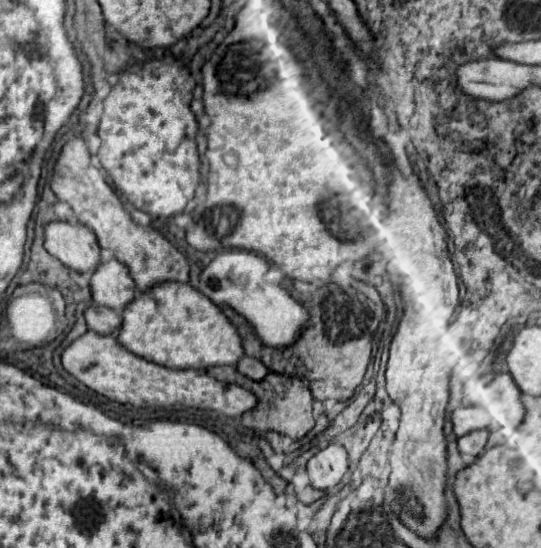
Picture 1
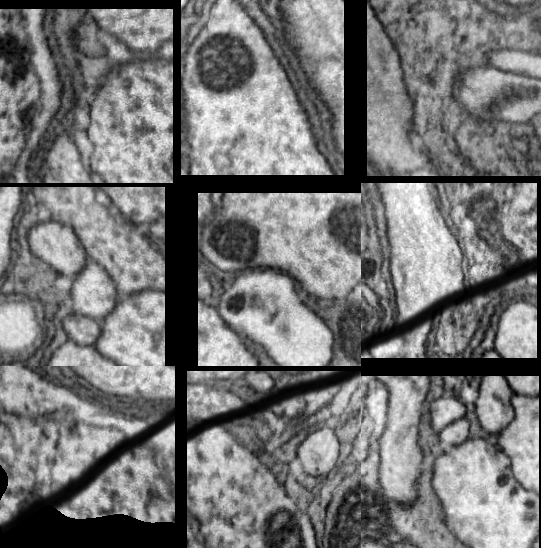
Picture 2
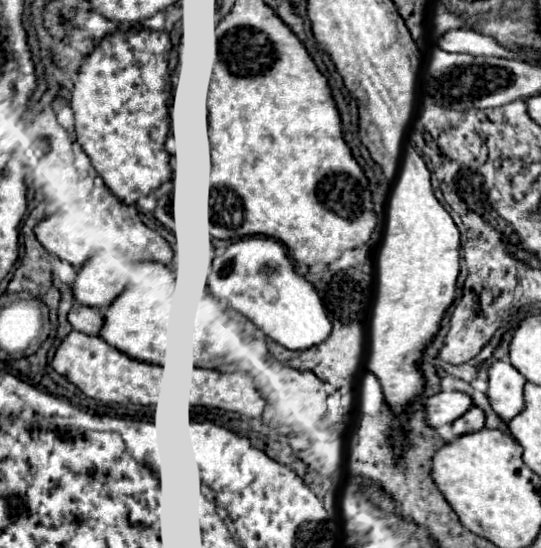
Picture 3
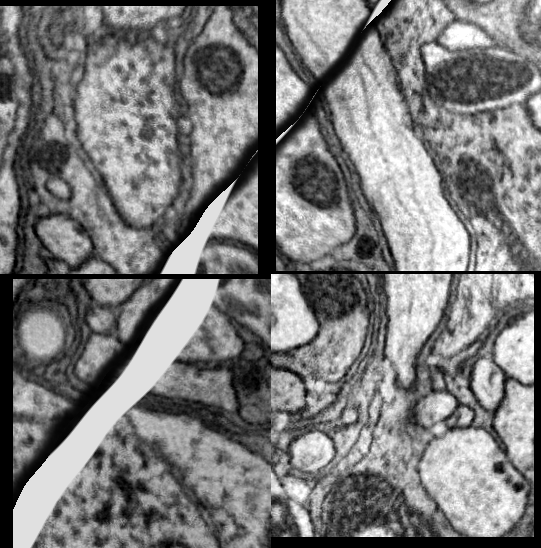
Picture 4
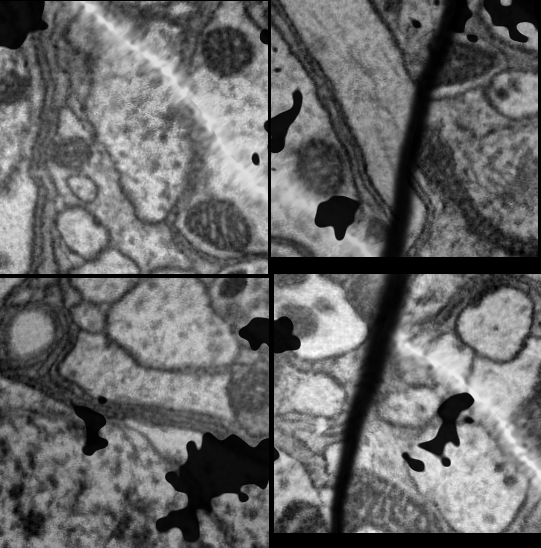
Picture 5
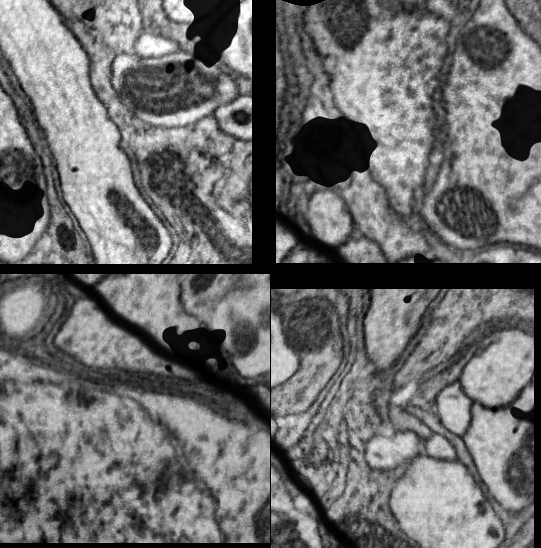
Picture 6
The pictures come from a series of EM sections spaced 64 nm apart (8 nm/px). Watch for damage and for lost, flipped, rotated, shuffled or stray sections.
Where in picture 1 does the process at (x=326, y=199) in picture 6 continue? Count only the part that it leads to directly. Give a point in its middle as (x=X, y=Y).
(x=75, y=246)

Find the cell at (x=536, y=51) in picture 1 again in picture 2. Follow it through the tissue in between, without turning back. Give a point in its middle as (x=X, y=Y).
(x=538, y=66)

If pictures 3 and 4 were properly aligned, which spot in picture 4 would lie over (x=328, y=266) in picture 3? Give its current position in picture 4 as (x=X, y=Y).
(x=320, y=266)

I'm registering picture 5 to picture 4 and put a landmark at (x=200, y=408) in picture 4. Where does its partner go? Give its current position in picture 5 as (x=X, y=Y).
(x=207, y=420)

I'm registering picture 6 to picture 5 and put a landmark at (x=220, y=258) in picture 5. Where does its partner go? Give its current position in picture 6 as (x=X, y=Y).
(x=467, y=248)

